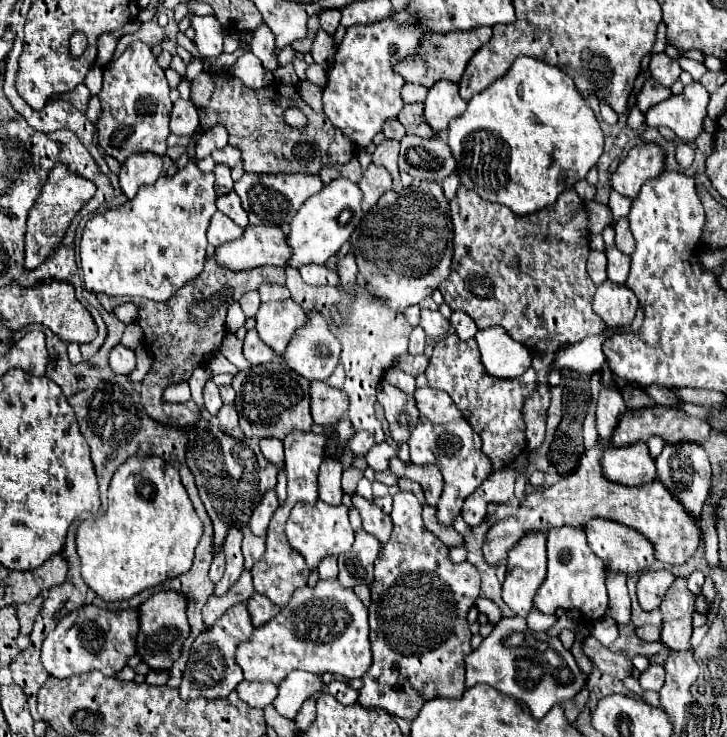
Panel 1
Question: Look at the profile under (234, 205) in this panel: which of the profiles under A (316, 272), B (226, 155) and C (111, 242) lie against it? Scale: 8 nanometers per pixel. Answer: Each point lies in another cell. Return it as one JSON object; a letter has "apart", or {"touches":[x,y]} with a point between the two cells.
{"A":"apart","B":"apart","C":{"touches":[215,203]}}

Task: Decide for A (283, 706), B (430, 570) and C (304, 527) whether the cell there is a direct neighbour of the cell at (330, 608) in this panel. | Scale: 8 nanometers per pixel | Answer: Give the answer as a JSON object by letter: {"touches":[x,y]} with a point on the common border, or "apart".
{"A":{"touches":[299,670]},"B":{"touches":[369,643]},"C":{"touches":[328,578]}}

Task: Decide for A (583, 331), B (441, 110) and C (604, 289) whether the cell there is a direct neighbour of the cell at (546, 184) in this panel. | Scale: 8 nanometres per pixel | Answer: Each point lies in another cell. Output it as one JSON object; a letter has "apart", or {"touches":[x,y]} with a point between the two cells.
{"A":{"touches":[506,205]},"B":{"touches":[457,115]},"C":"apart"}

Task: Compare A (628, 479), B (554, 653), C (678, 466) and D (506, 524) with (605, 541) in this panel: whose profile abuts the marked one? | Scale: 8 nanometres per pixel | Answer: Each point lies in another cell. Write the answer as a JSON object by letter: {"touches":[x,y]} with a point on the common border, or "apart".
{"A":"apart","B":"apart","C":"apart","D":{"touches":[627,528]}}

